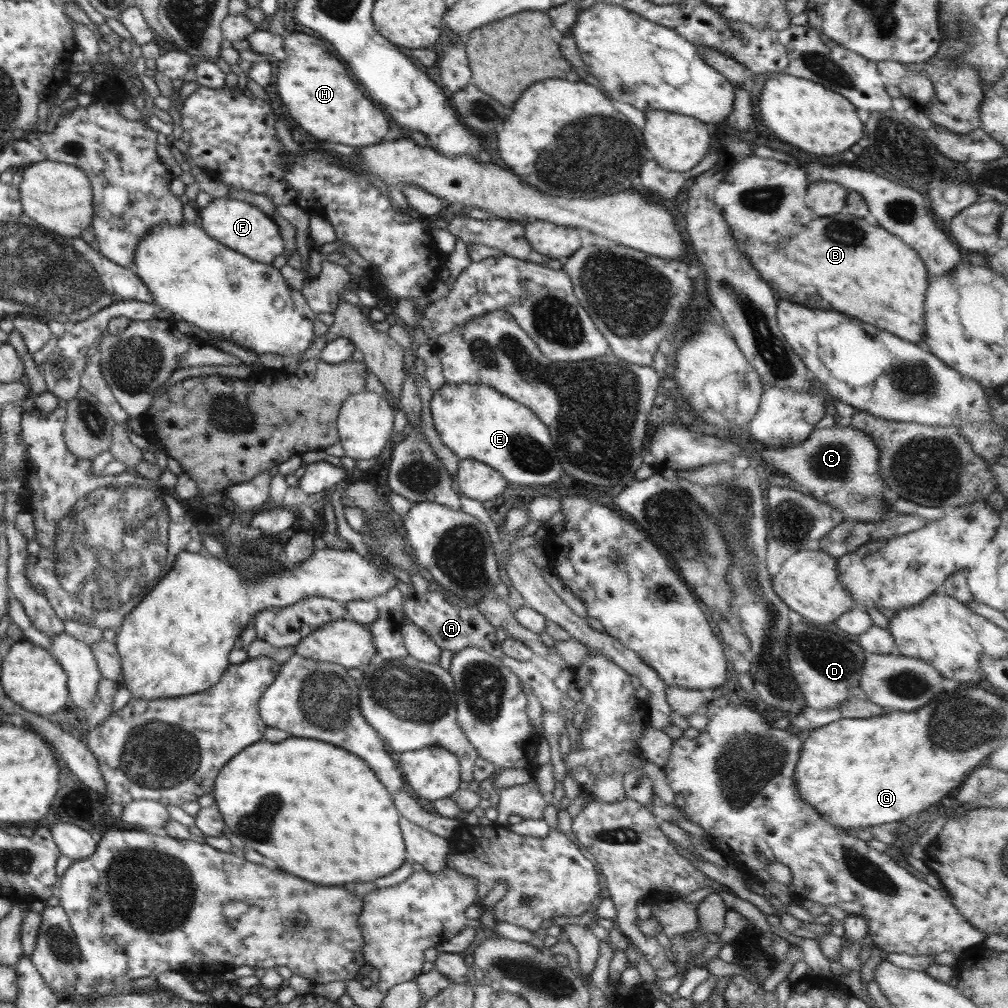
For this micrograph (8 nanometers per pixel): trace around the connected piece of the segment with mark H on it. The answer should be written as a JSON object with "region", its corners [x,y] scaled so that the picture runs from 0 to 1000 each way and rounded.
{"region":[[[294,32],[294,34],[286,34],[281,38],[281,48],[284,53],[282,63],[274,67],[274,87],[276,95],[280,98],[282,105],[286,105],[286,113],[290,113],[290,117],[310,135],[313,135],[315,139],[325,139],[325,141],[335,141],[335,143],[345,143],[345,145],[369,145],[379,141],[379,135],[383,135],[383,131],[387,129],[383,115],[373,107],[373,103],[369,103],[353,85],[353,81],[345,75],[343,65],[331,56],[327,54],[327,50],[315,40],[310,38],[306,34]]]}

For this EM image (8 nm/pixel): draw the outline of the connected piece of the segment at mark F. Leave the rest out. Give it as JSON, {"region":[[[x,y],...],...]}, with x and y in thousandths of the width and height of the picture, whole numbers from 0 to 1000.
{"region":[[[228,195],[213,196],[203,206],[196,207],[195,221],[208,236],[254,260],[270,262],[274,254],[285,252],[277,224],[251,202]]]}

